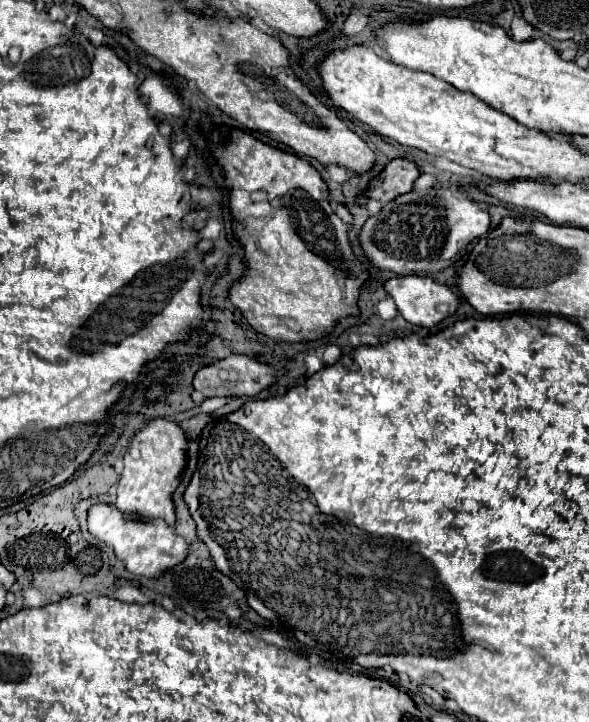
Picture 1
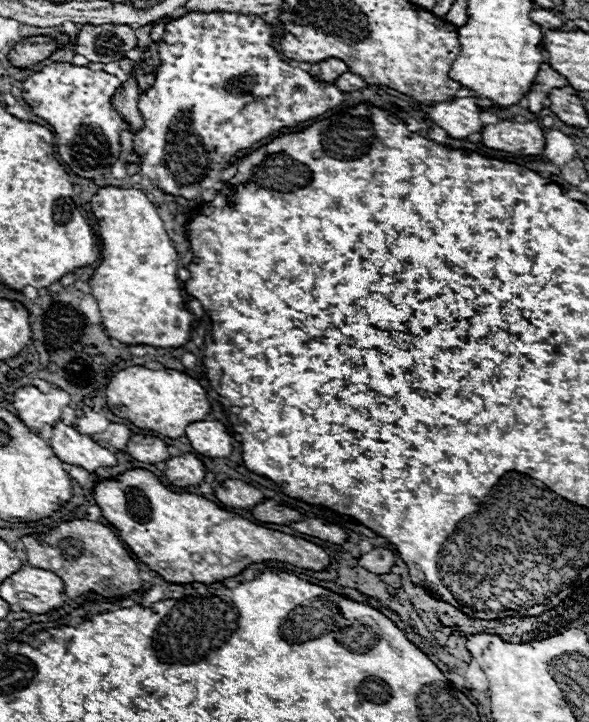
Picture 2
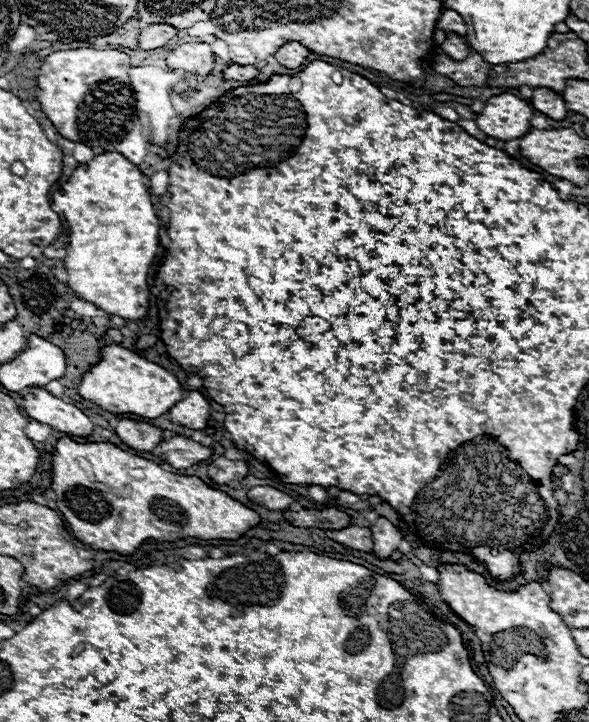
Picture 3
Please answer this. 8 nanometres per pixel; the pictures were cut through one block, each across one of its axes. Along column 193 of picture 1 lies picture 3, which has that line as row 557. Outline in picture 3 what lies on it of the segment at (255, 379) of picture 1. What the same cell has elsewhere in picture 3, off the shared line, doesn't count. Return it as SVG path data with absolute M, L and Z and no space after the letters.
M380 516L372 526L370 526L370 532L372 532L372 540L374 540L374 552L382 558L390 556L400 540L402 540L402 532L398 530L398 526L394 526L388 518Z

